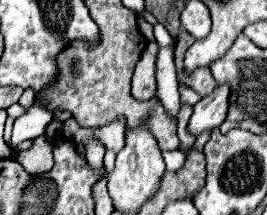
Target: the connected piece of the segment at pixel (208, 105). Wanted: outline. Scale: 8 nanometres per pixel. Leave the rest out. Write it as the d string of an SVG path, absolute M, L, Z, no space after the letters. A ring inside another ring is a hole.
M218 84L212 94L204 96L194 106L194 114L188 122L190 134L198 136L204 130L212 130L212 128L220 126L226 118L226 112L228 112L228 98L230 98L230 86L228 84Z

